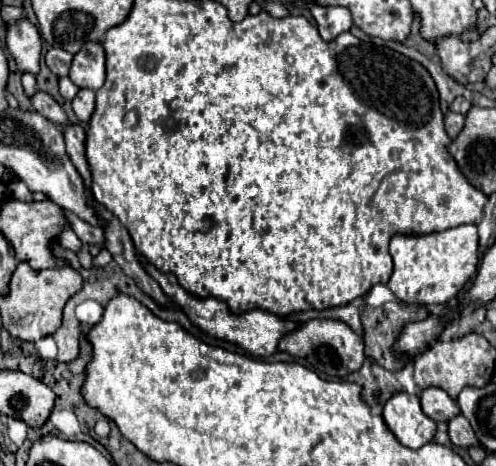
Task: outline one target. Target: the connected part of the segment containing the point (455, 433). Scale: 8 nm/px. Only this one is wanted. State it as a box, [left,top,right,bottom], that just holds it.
[448,415,478,449]

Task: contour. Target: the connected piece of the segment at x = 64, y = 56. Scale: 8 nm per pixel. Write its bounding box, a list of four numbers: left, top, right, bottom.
[46,47,74,77]

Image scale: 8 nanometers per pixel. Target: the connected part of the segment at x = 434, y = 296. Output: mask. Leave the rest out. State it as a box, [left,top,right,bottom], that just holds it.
[388,225,478,305]

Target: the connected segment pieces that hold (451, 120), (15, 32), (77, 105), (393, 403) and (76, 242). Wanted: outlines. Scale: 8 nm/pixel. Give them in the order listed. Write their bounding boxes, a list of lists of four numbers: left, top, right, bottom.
[[444,113,464,139],[6,19,42,75],[72,89,96,123],[382,391,436,449],[59,227,84,253]]

